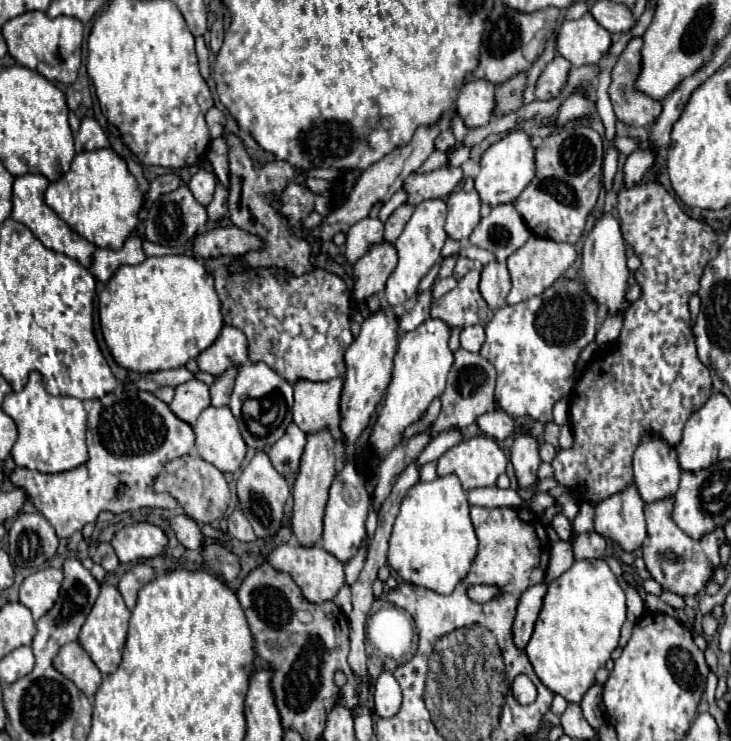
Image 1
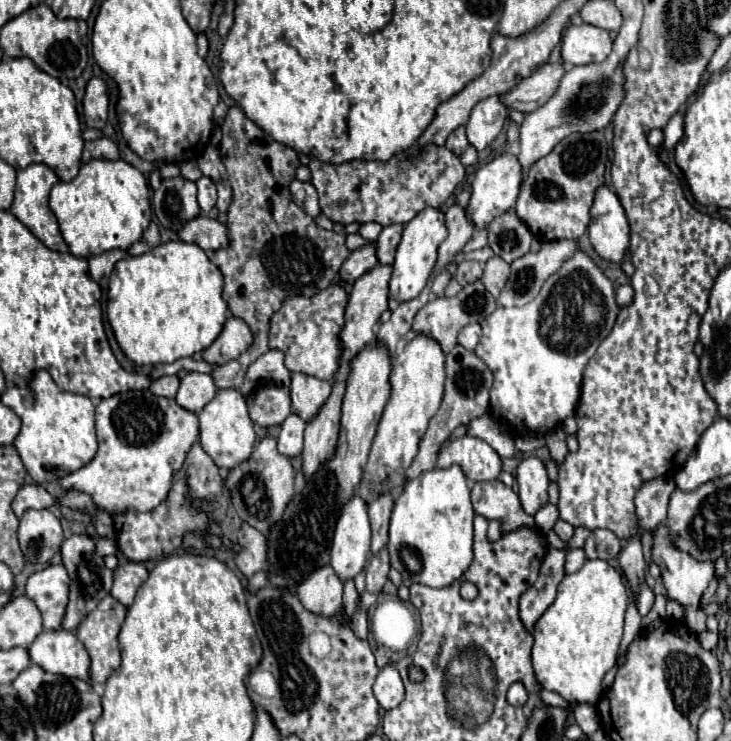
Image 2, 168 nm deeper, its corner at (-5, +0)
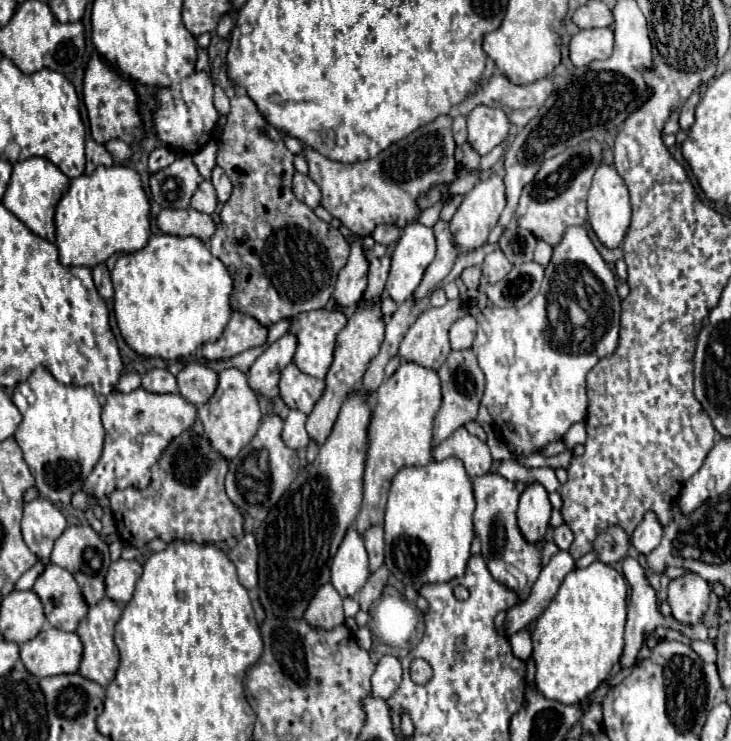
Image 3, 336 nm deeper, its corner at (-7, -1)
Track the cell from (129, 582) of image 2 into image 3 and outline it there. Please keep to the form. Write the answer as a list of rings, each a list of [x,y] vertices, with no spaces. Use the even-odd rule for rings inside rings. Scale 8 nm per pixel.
[[[114,561],[106,575],[106,595],[118,605],[126,605],[128,599],[132,599],[132,591],[136,579],[140,579],[140,571],[142,565],[138,561]]]

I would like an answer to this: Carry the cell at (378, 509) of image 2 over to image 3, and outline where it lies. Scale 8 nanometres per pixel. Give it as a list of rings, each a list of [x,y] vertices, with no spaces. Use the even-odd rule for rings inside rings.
[[[370,525],[364,531],[366,551],[370,555],[370,571],[376,571],[384,563],[384,527],[382,525]]]

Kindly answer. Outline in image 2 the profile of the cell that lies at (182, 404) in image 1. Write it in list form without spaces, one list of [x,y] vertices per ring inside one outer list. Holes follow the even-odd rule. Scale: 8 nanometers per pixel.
[[[188,372],[180,380],[176,402],[190,412],[200,412],[214,398],[214,394],[216,394],[216,386],[210,374]]]

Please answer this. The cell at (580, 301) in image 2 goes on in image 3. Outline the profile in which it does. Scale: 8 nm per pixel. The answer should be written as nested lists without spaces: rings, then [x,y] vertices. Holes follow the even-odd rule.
[[[570,227],[564,233],[564,239],[560,241],[560,245],[554,247],[554,255],[546,267],[546,277],[542,283],[540,293],[526,305],[526,307],[512,307],[512,309],[500,309],[500,307],[486,307],[478,317],[478,333],[476,333],[476,341],[472,345],[472,351],[478,357],[478,363],[486,375],[486,391],[482,397],[482,403],[488,403],[488,411],[492,415],[492,419],[504,419],[504,439],[508,443],[508,447],[516,453],[522,455],[530,455],[540,451],[546,443],[550,441],[560,441],[564,437],[564,433],[570,429],[572,423],[584,421],[586,419],[586,373],[598,363],[598,359],[602,359],[604,355],[610,355],[616,349],[618,343],[618,329],[620,329],[620,297],[616,293],[616,279],[614,273],[608,269],[608,265],[604,263],[604,259],[600,257],[600,253],[596,251],[596,247],[592,245],[590,237],[586,235],[584,227]]]

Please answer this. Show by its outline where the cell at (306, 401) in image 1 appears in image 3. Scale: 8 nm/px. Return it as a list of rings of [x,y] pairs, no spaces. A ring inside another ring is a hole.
[[[290,363],[280,377],[280,397],[290,409],[310,413],[316,401],[322,397],[326,383],[322,379],[302,373],[294,363]]]

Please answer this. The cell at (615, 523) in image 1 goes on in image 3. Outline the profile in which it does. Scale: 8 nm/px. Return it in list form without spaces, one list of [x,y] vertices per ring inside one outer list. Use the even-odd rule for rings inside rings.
[[[626,557],[626,559],[622,561],[622,571],[624,571],[626,581],[628,581],[630,587],[632,587],[632,595],[630,595],[630,603],[628,603],[628,621],[626,621],[626,635],[624,635],[626,645],[624,645],[624,655],[622,655],[622,667],[628,667],[628,665],[634,667],[634,665],[638,663],[638,659],[636,659],[638,649],[644,645],[646,635],[648,635],[650,631],[654,631],[658,626],[664,626],[679,631],[690,637],[692,640],[702,640],[715,643],[715,639],[709,638],[708,629],[704,624],[699,623],[695,625],[695,627],[687,626],[681,624],[672,616],[666,617],[660,613],[656,593],[654,593],[652,585],[648,583],[648,579],[646,579],[646,571],[644,571],[644,567],[638,563],[638,559],[634,559],[634,557]]]

